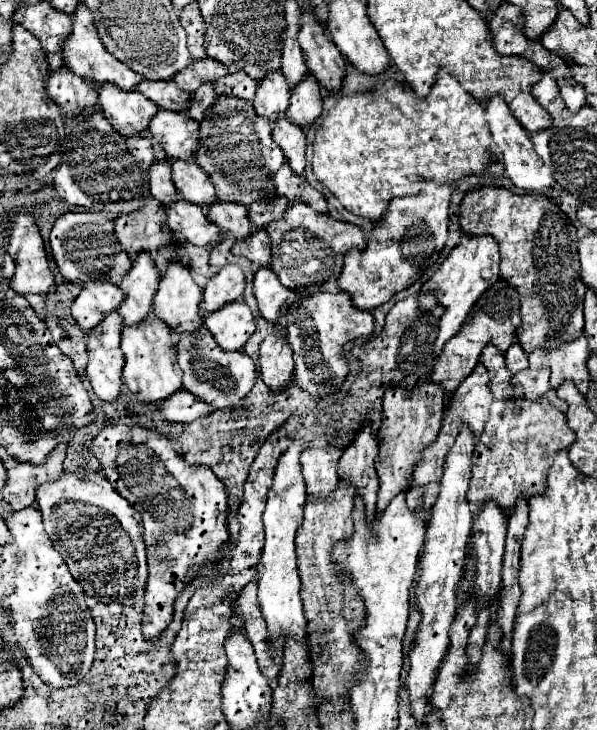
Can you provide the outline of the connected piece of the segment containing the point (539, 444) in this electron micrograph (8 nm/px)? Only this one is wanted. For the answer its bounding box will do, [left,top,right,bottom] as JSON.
[468,397,576,513]

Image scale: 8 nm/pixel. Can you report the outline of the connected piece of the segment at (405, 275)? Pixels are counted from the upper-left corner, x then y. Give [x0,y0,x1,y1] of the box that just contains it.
[338,181,454,311]

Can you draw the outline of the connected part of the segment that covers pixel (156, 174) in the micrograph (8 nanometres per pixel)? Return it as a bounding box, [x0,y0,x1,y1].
[148,159,178,205]

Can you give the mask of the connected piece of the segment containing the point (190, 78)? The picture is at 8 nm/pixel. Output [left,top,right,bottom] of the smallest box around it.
[174,57,228,93]

